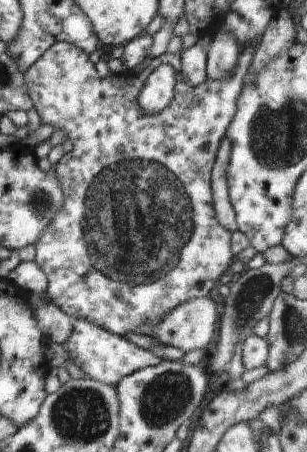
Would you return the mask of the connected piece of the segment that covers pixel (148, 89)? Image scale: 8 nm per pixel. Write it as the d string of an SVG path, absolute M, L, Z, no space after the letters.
M169 64L155 65L156 69L147 77L138 96L143 112L155 114L169 106L174 97L175 71Z

